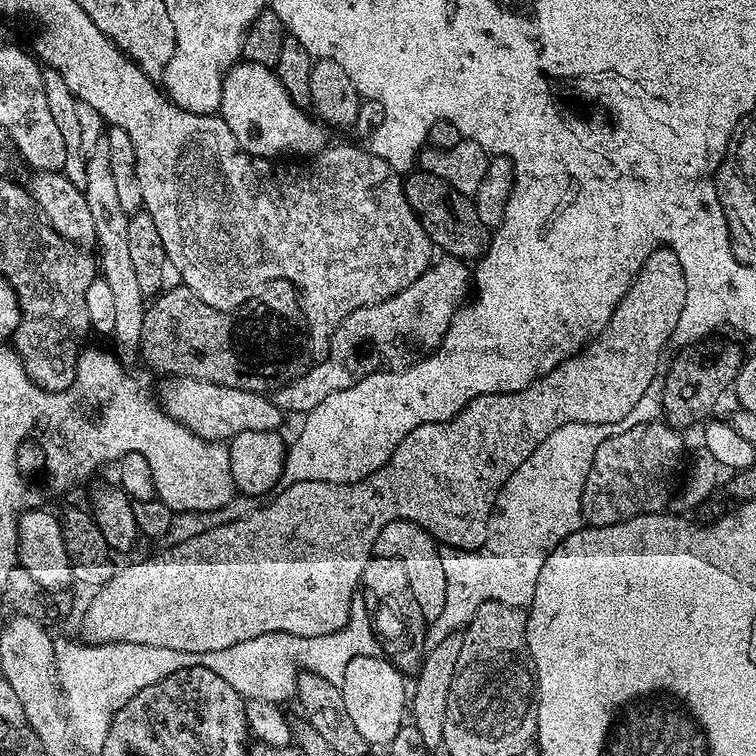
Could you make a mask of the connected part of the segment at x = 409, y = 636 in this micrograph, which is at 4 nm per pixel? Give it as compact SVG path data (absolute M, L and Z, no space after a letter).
M373 555L360 579L359 591L380 640L381 653L403 674L419 672L426 651L426 621L418 598L414 598L414 589L406 579L406 566L395 557Z

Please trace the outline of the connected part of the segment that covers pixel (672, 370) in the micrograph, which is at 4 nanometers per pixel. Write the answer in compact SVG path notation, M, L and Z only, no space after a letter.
M715 340L681 347L664 376L664 389L658 395L658 401L663 408L663 419L677 430L707 421L713 415L712 407L727 388L729 391L735 385L738 370L744 365L745 353L740 352L738 345Z

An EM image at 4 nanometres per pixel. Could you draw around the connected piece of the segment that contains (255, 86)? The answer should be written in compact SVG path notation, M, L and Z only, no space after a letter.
M241 59L224 73L219 115L251 157L311 158L329 143L329 129L297 106L269 65L253 60Z

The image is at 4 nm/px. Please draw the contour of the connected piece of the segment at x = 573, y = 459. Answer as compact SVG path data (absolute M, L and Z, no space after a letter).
M570 422L554 430L498 489L484 545L473 552L441 547L442 570L446 570L446 606L442 606L442 614L434 621L437 637L467 628L478 609L491 600L522 609L531 605L546 558L585 523L582 490L598 446L620 430L619 424L594 422Z

